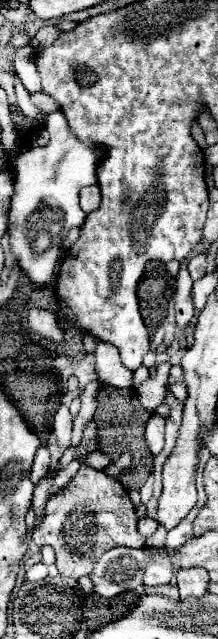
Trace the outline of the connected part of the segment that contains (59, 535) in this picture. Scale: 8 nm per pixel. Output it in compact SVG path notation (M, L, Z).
M82 465L66 489L52 495L46 503L46 517L40 529L32 533L36 545L50 545L56 551L56 567L64 577L86 577L102 553L116 545L134 545L142 549L146 537L136 529L136 509L128 491L118 479L108 477L104 471Z

